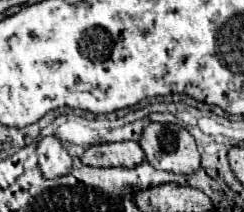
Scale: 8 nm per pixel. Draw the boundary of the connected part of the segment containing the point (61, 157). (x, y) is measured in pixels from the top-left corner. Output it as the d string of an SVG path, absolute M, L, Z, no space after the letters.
M49 135L49 137L43 137L37 145L37 157L39 157L39 167L43 171L43 175L47 179L53 179L53 177L61 177L65 173L69 173L69 167L71 167L71 155L67 153L67 149L63 147L63 143Z

